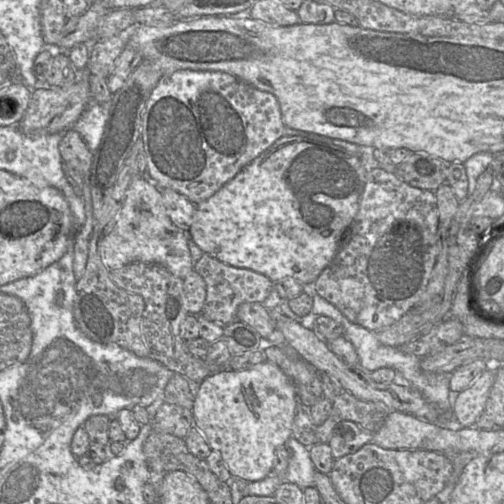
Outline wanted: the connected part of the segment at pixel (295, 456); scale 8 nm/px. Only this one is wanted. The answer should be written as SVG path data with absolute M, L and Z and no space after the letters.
M290 437L285 445L290 449L291 457L282 477L283 481L294 483L302 489L314 487L316 469L310 458L309 448L293 437Z

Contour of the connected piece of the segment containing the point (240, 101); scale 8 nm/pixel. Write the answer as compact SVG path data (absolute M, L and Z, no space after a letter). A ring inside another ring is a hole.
M178 70L162 77L142 115L146 175L158 188L169 188L200 204L221 190L242 169L260 156L287 127L276 97L224 72Z

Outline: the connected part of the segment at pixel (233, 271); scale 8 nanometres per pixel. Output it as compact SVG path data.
M203 254L194 263L193 271L198 273L206 284L206 299L201 315L223 326L238 320L237 309L242 303L263 303L274 287L274 283L261 273L228 265L207 254Z

